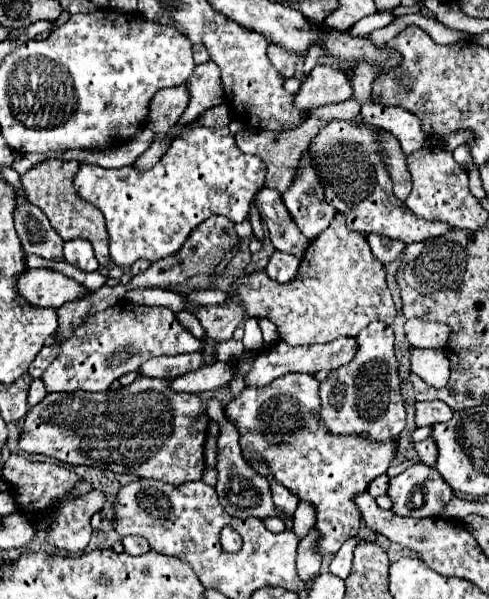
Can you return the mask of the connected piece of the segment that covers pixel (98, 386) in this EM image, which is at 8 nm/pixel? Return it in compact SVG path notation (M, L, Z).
M130 300L88 316L70 338L58 340L60 352L46 368L42 382L48 392L106 392L114 380L134 372L150 358L202 350L202 340L186 330L164 306L138 306Z

